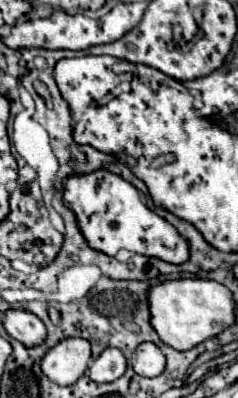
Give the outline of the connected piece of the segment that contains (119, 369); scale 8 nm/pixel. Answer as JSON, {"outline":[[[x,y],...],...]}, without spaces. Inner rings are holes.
{"outline":[[[119,348],[103,350],[89,366],[89,378],[95,382],[113,382],[117,380],[127,368],[125,356]]]}

